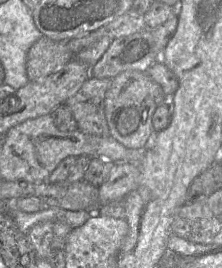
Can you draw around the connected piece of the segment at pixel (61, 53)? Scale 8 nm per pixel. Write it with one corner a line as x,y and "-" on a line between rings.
42,36
29,49
26,71
30,82
41,81
60,71
74,58
66,42

